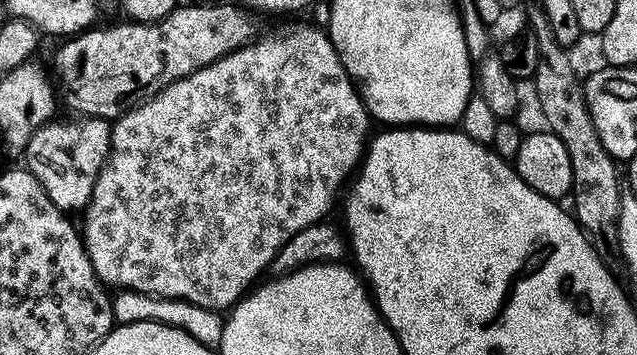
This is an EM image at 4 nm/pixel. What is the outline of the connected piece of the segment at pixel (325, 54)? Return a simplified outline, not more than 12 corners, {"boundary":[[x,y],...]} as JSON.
{"boundary":[[293,23],[112,124],[106,288],[224,312],[371,116]]}

